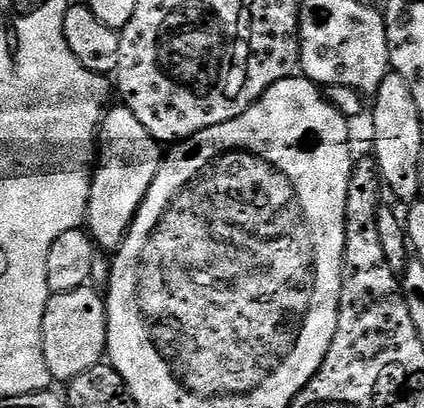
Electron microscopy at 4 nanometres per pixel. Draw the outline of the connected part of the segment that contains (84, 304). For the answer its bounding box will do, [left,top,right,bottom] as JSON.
[42,287,108,382]

